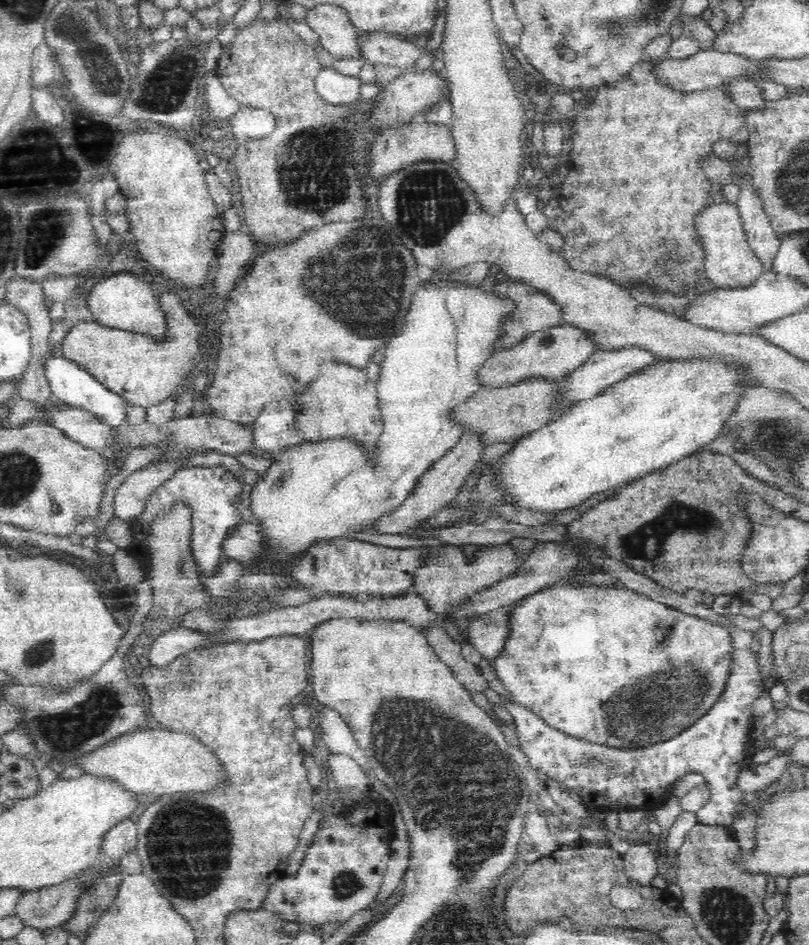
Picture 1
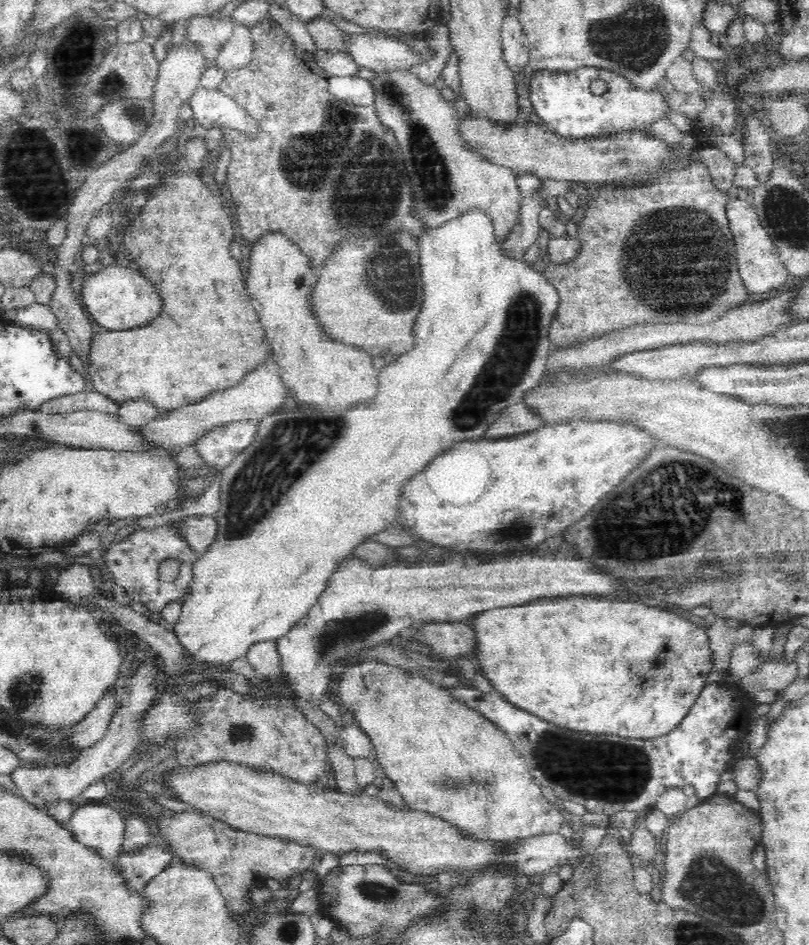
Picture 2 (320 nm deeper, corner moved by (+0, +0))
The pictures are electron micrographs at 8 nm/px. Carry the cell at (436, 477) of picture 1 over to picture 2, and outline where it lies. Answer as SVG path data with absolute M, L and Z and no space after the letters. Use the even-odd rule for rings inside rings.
M526 403L511 404L509 407L503 408L499 414L496 421L488 426L482 439L506 439L512 435L532 432L544 426Z

